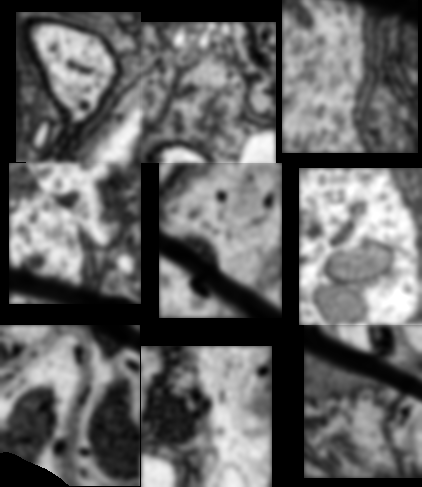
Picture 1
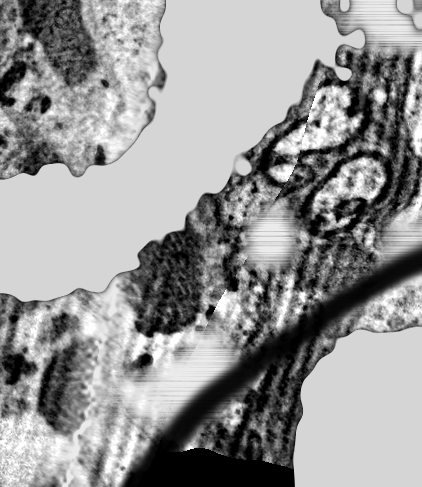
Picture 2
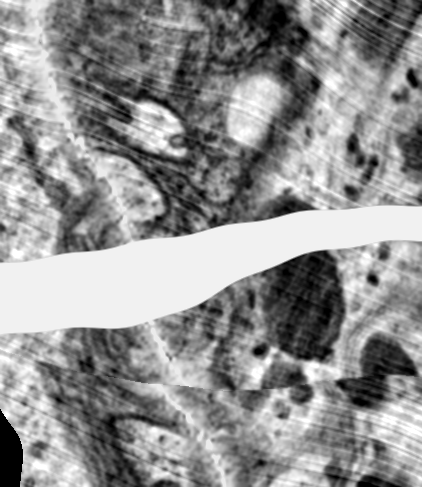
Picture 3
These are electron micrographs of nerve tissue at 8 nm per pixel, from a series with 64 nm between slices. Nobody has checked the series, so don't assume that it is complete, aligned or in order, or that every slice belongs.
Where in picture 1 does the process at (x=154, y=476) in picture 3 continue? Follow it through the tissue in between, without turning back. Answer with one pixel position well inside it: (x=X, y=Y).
(x=78, y=69)

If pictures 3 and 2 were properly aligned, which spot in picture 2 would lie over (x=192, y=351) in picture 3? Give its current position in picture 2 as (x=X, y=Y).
(x=300, y=282)

